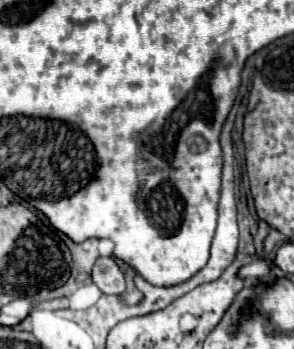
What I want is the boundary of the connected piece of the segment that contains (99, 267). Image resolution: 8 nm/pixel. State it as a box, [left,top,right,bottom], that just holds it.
[93,258,125,294]

